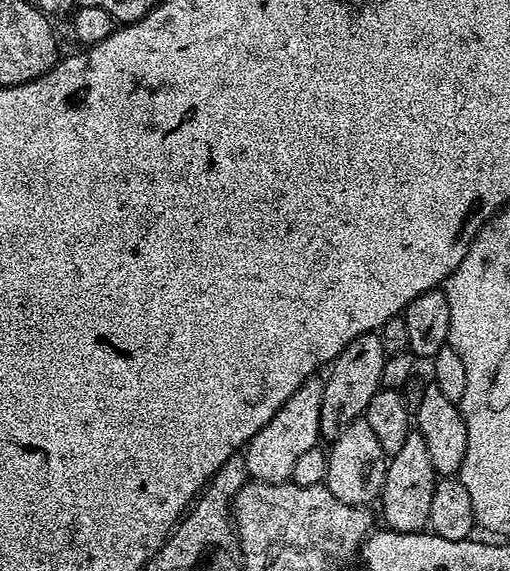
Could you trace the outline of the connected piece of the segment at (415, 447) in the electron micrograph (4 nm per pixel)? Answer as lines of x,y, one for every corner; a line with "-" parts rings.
409,430
406,441
402,441
402,449
391,455
386,469
384,488
380,490
378,508
384,514
383,526
389,531
398,533
414,533
428,527
430,517
430,497
434,497
434,489
438,476
434,465
430,465
430,453
426,450
426,441
420,432

